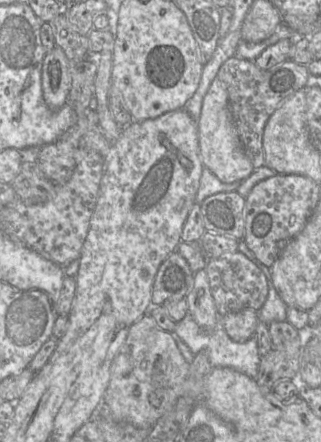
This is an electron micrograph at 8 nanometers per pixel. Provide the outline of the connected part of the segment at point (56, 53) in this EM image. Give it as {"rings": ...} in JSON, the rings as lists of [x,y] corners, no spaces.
{"rings":[[[59,46],[47,52],[42,68],[43,97],[52,110],[60,109],[68,100],[71,76],[67,57]]]}

